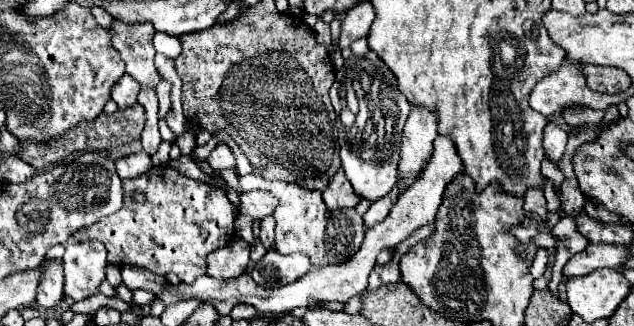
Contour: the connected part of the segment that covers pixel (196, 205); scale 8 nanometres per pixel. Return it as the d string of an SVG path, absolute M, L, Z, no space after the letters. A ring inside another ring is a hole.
M156 166L148 174L124 180L124 206L116 214L110 214L110 216L98 220L96 224L78 230L78 234L74 234L74 240L102 242L108 250L110 264L140 266L140 268L152 270L154 274L160 274L160 276L174 272L182 282L194 284L198 276L206 274L208 254L214 252L216 248L226 246L230 242L232 234L234 234L234 206L230 204L226 194L222 194L222 190L214 190L204 182L186 178L170 166ZM136 190L144 192L144 196L146 196L144 202L132 200L132 194Z

